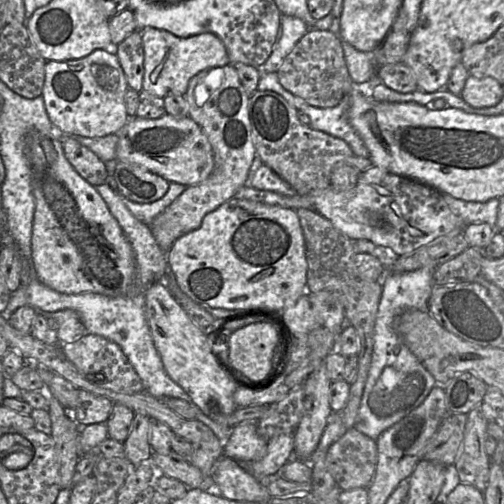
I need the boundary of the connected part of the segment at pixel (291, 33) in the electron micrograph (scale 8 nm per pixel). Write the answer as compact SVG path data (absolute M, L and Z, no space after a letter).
M283 15L280 20L280 38L276 41L271 55L261 67L263 73L277 73L284 59L297 42L310 30L301 19Z

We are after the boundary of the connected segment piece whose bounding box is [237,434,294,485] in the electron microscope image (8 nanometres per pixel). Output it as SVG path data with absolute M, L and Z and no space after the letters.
M281 434L268 441L266 455L254 462L237 462L244 470L265 485L293 456L294 434Z

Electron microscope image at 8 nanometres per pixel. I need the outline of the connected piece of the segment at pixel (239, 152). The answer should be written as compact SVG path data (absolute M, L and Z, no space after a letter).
M234 65L199 72L191 78L185 97L188 116L201 127L212 146L214 169L206 180L186 187L149 225L157 244L167 253L178 238L199 228L209 212L234 198L236 192L248 184L256 159L249 115L250 95L245 91Z

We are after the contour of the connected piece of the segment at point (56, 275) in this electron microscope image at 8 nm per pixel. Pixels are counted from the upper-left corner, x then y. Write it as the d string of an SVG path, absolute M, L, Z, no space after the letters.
M31 131L26 137L31 183L36 207L32 228L32 261L37 278L63 294L98 293L123 296L134 281L136 267L132 246L117 219L96 188L87 182L65 156L60 135Z

